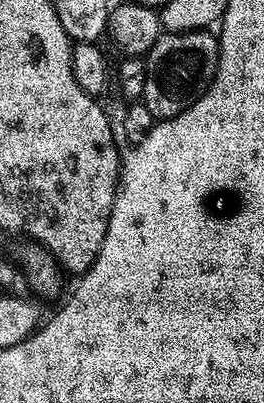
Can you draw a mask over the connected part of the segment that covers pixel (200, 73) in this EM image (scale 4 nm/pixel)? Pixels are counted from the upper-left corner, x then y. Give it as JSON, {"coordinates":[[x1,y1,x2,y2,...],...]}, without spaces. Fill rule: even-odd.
{"coordinates":[[197,29,191,33,163,32,144,58,146,78,140,98,154,119,180,115,209,87,218,66,218,38,213,32]]}

